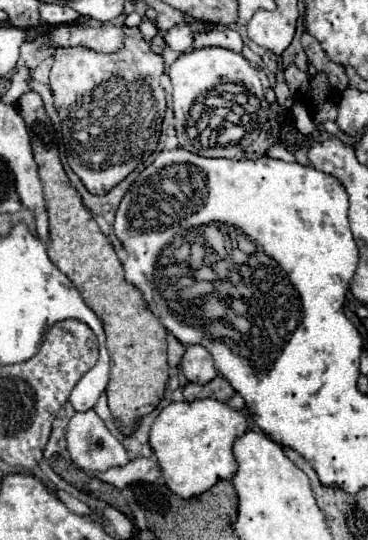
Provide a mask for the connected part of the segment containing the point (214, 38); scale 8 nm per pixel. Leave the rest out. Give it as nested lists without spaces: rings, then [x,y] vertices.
[[[222,25],[214,27],[212,31],[194,33],[192,41],[194,41],[196,49],[202,49],[202,47],[224,47],[224,49],[240,53],[242,47],[244,47],[242,37],[234,27],[222,27]]]

